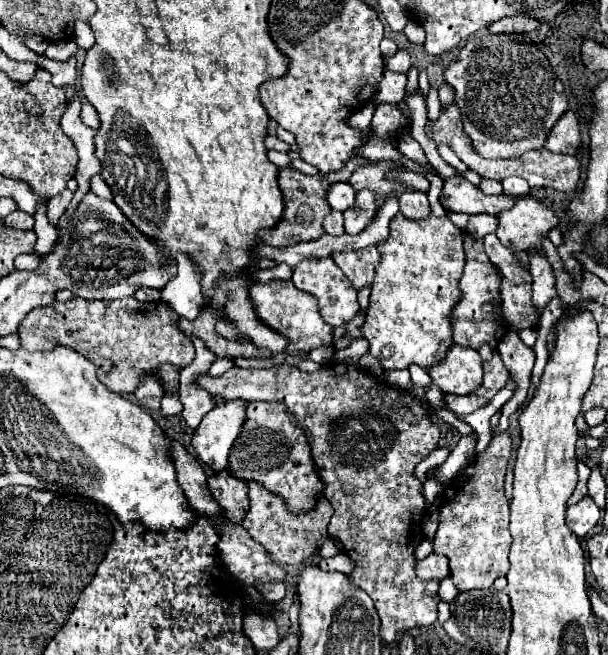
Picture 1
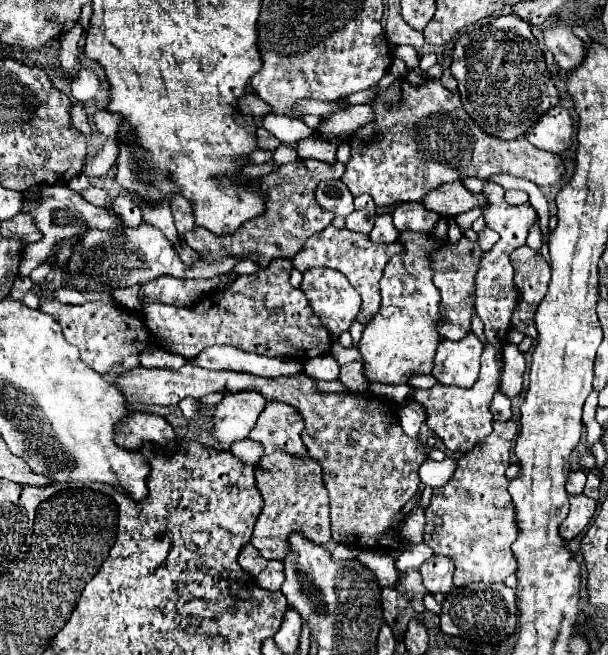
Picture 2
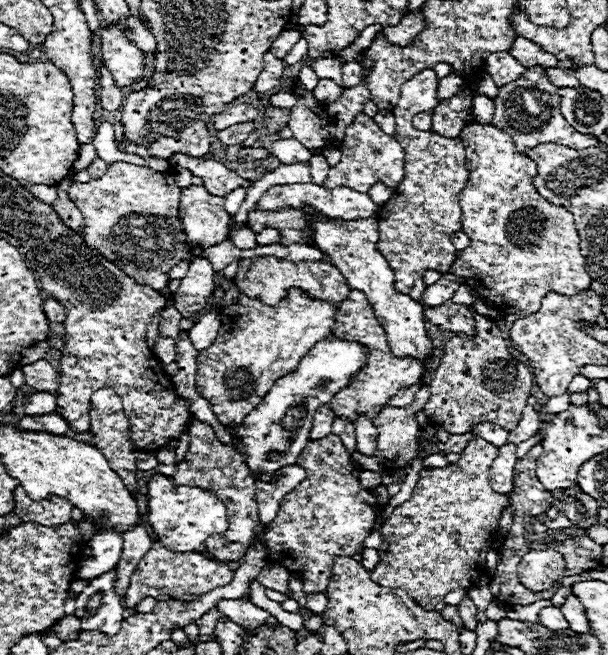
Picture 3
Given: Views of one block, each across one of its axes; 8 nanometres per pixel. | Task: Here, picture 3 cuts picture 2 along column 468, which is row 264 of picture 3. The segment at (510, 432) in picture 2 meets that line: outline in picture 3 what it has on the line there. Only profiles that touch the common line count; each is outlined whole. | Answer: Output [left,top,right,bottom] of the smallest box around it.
[450,122,590,316]

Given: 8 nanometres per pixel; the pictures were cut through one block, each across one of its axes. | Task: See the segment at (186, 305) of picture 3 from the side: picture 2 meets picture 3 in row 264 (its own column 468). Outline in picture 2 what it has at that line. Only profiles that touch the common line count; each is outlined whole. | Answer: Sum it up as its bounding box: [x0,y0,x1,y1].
[422,180,488,216]

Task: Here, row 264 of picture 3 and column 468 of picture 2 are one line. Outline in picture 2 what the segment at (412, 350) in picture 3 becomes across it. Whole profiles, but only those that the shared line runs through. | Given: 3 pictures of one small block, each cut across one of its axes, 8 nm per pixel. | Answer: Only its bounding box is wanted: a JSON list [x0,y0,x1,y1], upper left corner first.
[432,332,482,388]

